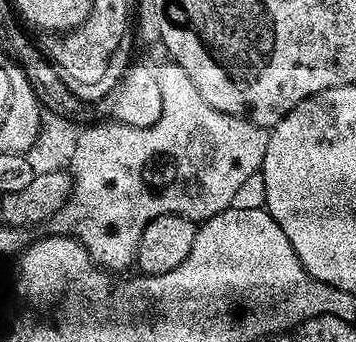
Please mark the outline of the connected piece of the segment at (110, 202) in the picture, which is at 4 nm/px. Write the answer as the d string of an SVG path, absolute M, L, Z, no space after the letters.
M166 62L164 66L162 64L158 73L158 80L160 95L163 99L163 114L151 128L134 128L132 125L115 122L92 123L84 127L84 134L81 135L80 142L77 143L76 154L73 155L73 159L68 165L68 171L72 177L70 197L66 205L48 222L49 231L53 235L73 236L74 239L82 243L84 250L88 250L91 260L99 268L107 269L114 274L122 274L125 273L122 272L125 268L133 269L135 267L138 259L138 247L140 246L140 234L144 234L144 226L148 226L148 222L152 222L161 216L179 216L180 218L201 222L211 220L216 214L226 211L230 207L236 190L240 190L240 186L247 178L252 178L252 174L261 172L264 154L268 150L270 133L267 129L256 126L244 116L229 116L212 106L208 106L208 102L204 102L204 98L200 96L200 90L196 90L192 78L188 78L188 74L179 64L173 62Z

